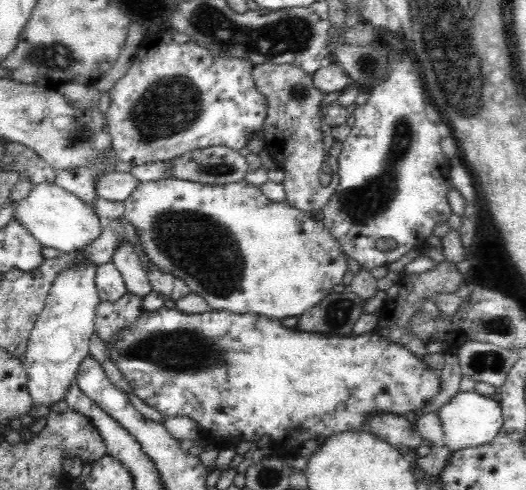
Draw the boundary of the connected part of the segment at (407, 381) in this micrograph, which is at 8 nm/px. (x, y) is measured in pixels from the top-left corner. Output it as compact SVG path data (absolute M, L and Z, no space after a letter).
M162 306L156 311L145 310L135 320L119 329L114 343L107 349L109 361L118 368L126 382L130 384L132 392L149 407L158 411L163 416L170 417L190 417L202 426L202 436L210 442L225 445L224 439L228 437L230 444L241 441L251 441L255 443L263 435L268 435L276 451L272 455L285 457L290 451L297 451L299 447L308 439L318 439L320 436L330 437L332 434L344 432L346 430L364 430L365 419L371 413L392 413L394 415L411 418L414 411L420 409L422 405L428 404L440 390L440 372L426 367L423 360L418 360L414 353L410 353L406 347L388 342L378 333L368 333L362 335L346 336L344 334L326 336L318 333L302 333L296 329L286 329L282 327L280 321L274 321L269 317L254 317L255 314L232 313L228 310L212 310L204 313L185 314L175 307L168 309Z

